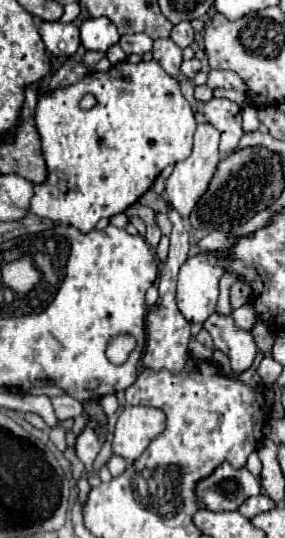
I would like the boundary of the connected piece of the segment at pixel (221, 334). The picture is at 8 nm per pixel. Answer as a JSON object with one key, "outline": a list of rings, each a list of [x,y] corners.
{"outline":[[[212,314],[206,322],[204,328],[210,332],[214,340],[214,348],[222,350],[230,358],[230,366],[236,374],[248,370],[254,362],[256,356],[256,344],[250,332],[240,330],[232,316],[218,316]]]}

